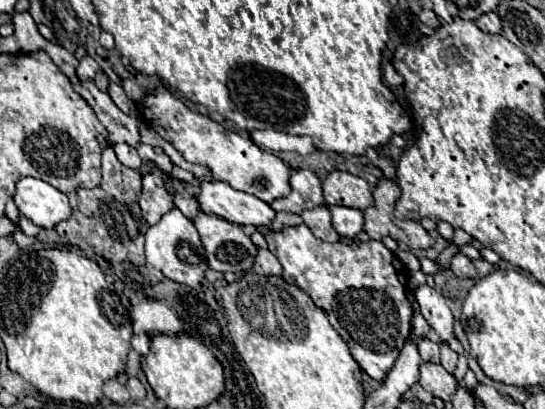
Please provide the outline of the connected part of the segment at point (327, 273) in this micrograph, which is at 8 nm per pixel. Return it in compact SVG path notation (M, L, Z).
M306 224L266 234L266 242L268 250L278 256L284 268L282 278L304 290L316 306L326 310L328 318L332 322L336 320L366 350L364 356L354 358L360 368L370 378L384 380L410 334L412 304L406 298L408 268L382 242L370 240L358 246L344 242L330 244L318 240Z

